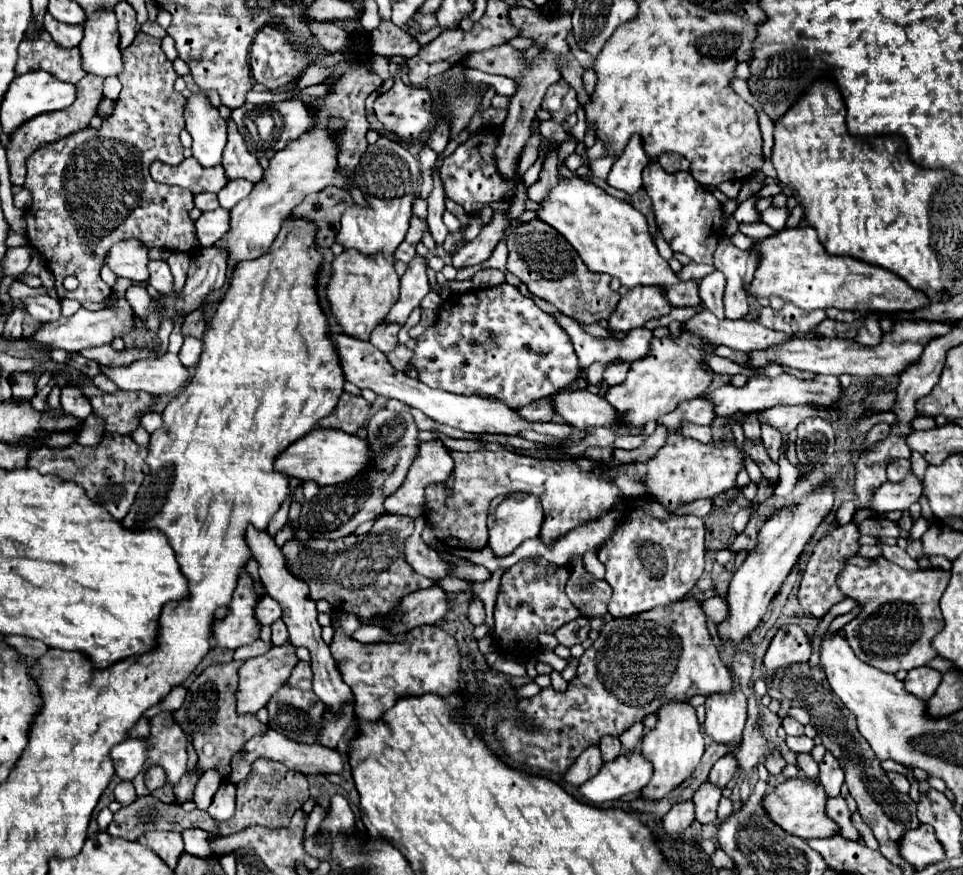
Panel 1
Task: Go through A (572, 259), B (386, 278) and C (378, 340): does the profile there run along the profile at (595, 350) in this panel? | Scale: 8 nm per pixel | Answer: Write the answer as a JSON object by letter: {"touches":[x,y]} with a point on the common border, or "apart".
{"A":{"touches":[570,317]},"B":"apart","C":"apart"}

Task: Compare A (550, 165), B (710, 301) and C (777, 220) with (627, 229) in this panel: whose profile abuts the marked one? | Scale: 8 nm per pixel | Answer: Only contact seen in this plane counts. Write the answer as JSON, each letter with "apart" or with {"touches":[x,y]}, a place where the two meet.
{"A":{"touches":[551,190]},"B":{"touches":[699,294]},"C":"apart"}

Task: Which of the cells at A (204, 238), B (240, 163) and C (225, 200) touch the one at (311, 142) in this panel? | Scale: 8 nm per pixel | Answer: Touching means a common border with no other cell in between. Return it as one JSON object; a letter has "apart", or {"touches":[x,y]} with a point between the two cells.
{"A":{"touches":[227,229]},"B":{"touches":[261,178]},"C":{"touches":[244,198]}}

